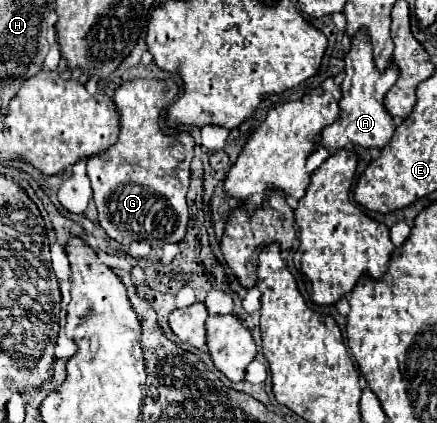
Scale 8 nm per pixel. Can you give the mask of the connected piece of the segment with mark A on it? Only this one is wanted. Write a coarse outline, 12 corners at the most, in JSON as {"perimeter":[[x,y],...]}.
{"perimeter":[[366,28],[350,38],[342,118],[320,144],[382,148],[396,128],[384,96],[398,66],[376,68]]}

